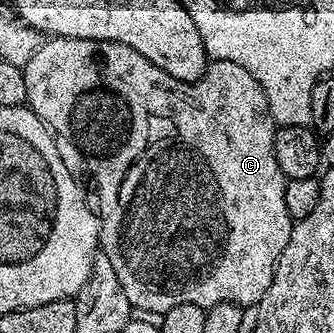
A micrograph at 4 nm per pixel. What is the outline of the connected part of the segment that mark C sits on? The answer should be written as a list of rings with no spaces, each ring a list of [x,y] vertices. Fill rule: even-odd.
[[[51,37],[51,38],[48,38],[48,39],[47,39],[47,40],[46,40],[46,41],[45,41],[45,42],[44,42],[44,43],[43,43],[43,44],[42,44],[42,46],[40,46],[40,47],[39,47],[39,49],[38,49],[38,51],[37,51],[37,53],[36,53],[36,54],[35,54],[35,56],[33,56],[33,58],[32,58],[32,59],[31,59],[31,60],[29,60],[29,62],[28,62],[28,63],[27,63],[27,64],[25,64],[25,66],[24,66],[24,67],[23,67],[23,76],[24,76],[24,77],[25,77],[25,83],[26,83],[26,85],[27,85],[27,97],[28,97],[28,102],[29,102],[29,106],[30,106],[30,108],[31,108],[31,110],[32,110],[32,111],[34,111],[34,112],[35,112],[35,114],[36,114],[36,115],[38,115],[38,116],[39,116],[39,118],[40,118],[40,119],[42,119],[42,120],[43,120],[43,122],[44,122],[44,123],[46,123],[46,124],[47,124],[47,126],[48,126],[48,127],[50,127],[50,128],[52,128],[52,129],[58,129],[58,127],[63,127],[63,126],[65,126],[65,125],[66,125],[66,123],[71,123],[71,127],[72,127],[72,129],[73,129],[73,130],[75,130],[75,135],[76,135],[76,137],[77,137],[77,138],[79,138],[79,143],[80,143],[80,145],[81,145],[81,146],[83,146],[83,147],[84,147],[84,149],[85,149],[85,150],[87,150],[87,151],[88,151],[88,153],[89,153],[89,154],[91,154],[91,155],[92,155],[92,157],[93,157],[93,158],[95,158],[95,159],[100,159],[100,161],[101,161],[101,162],[103,162],[103,163],[107,163],[107,167],[108,167],[108,168],[107,168],[107,167],[99,167],[99,168],[97,168],[97,169],[96,169],[96,171],[95,171],[95,183],[96,183],[96,185],[97,185],[97,186],[99,186],[99,203],[100,203],[100,204],[99,204],[99,203],[98,203],[98,206],[99,206],[99,207],[100,207],[100,208],[101,208],[101,211],[102,211],[102,207],[101,207],[101,206],[103,206],[103,211],[104,211],[104,213],[105,213],[105,214],[107,214],[107,215],[112,215],[112,217],[113,217],[113,218],[115,218],[115,219],[124,219],[124,223],[123,223],[123,263],[124,263],[124,265],[125,265],[125,266],[127,266],[127,271],[128,271],[128,273],[129,273],[129,274],[131,274],[131,280],[130,280],[130,279],[129,279],[129,278],[128,278],[128,279],[127,279],[127,280],[126,280],[126,283],[125,283],[125,290],[126,290],[126,292],[127,292],[127,296],[129,296],[129,298],[130,298],[130,299],[131,299],[131,301],[132,301],[132,304],[134,304],[134,306],[135,306],[135,307],[136,307],[136,308],[139,308],[139,307],[144,307],[144,309],[145,309],[145,310],[147,310],[147,311],[159,311],[159,312],[158,312],[158,313],[165,313],[165,312],[167,312],[167,311],[168,311],[168,310],[169,310],[169,309],[173,309],[173,305],[185,305],[185,304],[186,304],[186,303],[192,303],[192,304],[193,304],[193,305],[201,305],[201,306],[202,306],[202,307],[206,307],[206,308],[208,308],[208,309],[210,309],[210,308],[212,308],[212,307],[216,307],[216,305],[217,305],[217,304],[218,304],[218,303],[237,303],[237,304],[240,304],[240,305],[248,305],[248,304],[247,304],[247,303],[255,303],[255,302],[257,302],[257,301],[258,301],[258,299],[259,299],[259,298],[261,298],[261,297],[262,297],[262,295],[263,295],[263,294],[265,294],[265,293],[266,293],[266,291],[267,291],[267,290],[269,290],[269,289],[270,289],[270,287],[271,287],[271,282],[273,282],[273,281],[274,281],[274,279],[275,279],[275,270],[277,270],[277,269],[278,269],[278,267],[279,267],[279,258],[281,258],[281,257],[282,257],[282,255],[284,255],[284,256],[286,256],[286,255],[287,255],[287,254],[288,254],[288,251],[289,251],[289,248],[290,248],[290,247],[291,247],[291,246],[292,246],[292,243],[293,243],[293,220],[292,220],[292,217],[291,217],[291,209],[290,209],[290,206],[289,206],[289,180],[288,180],[288,178],[287,178],[287,173],[286,173],[286,171],[284,171],[284,170],[283,170],[283,165],[282,165],[282,163],[280,163],[280,161],[279,161],[279,154],[278,154],[278,152],[277,152],[277,151],[276,151],[276,147],[275,147],[275,140],[276,140],[276,136],[277,136],[277,120],[276,120],[276,118],[275,118],[275,112],[274,112],[274,111],[272,111],[272,110],[271,110],[271,100],[270,100],[270,99],[268,99],[268,98],[267,98],[267,92],[266,92],[266,91],[264,91],[264,89],[263,89],[263,86],[261,86],[261,85],[260,85],[260,83],[259,83],[259,82],[257,82],[257,80],[256,80],[256,79],[255,79],[255,78],[254,78],[254,77],[253,77],[253,73],[249,73],[249,69],[245,69],[245,68],[244,68],[244,67],[242,67],[242,66],[241,66],[241,65],[237,65],[237,64],[236,64],[236,63],[234,63],[234,62],[233,62],[233,61],[219,61],[219,62],[216,62],[216,63],[215,63],[215,64],[214,64],[214,66],[212,66],[212,67],[211,67],[211,68],[210,68],[210,71],[209,71],[209,74],[208,74],[208,75],[207,75],[207,76],[206,76],[206,77],[204,77],[204,78],[202,78],[202,79],[200,79],[200,80],[199,80],[199,82],[198,82],[198,83],[186,83],[186,82],[185,82],[185,81],[181,81],[181,80],[180,80],[180,79],[178,79],[178,78],[177,78],[177,77],[173,77],[173,76],[172,76],[172,75],[170,75],[170,74],[169,74],[169,73],[165,73],[165,69],[161,69],[161,68],[160,68],[160,67],[158,67],[158,66],[157,66],[157,65],[153,65],[153,61],[149,61],[149,57],[145,57],[145,56],[144,56],[144,55],[143,55],[143,54],[141,54],[141,53],[140,53],[140,52],[139,52],[139,51],[138,51],[138,50],[137,50],[137,49],[133,49],[133,48],[132,48],[132,47],[130,47],[130,46],[129,46],[129,45],[127,45],[127,44],[125,44],[125,43],[115,43],[115,42],[114,42],[114,41],[112,41],[112,40],[111,40],[111,39],[60,39],[60,38],[58,38],[58,37]]]

